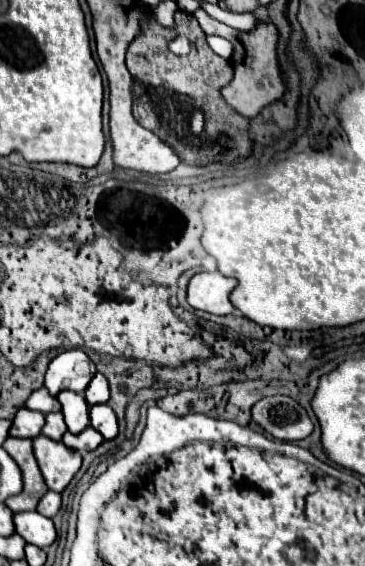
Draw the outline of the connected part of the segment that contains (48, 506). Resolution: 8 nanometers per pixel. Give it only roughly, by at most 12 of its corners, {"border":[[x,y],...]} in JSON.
{"border":[[47,492],[37,512],[53,518],[61,510],[61,494]]}

